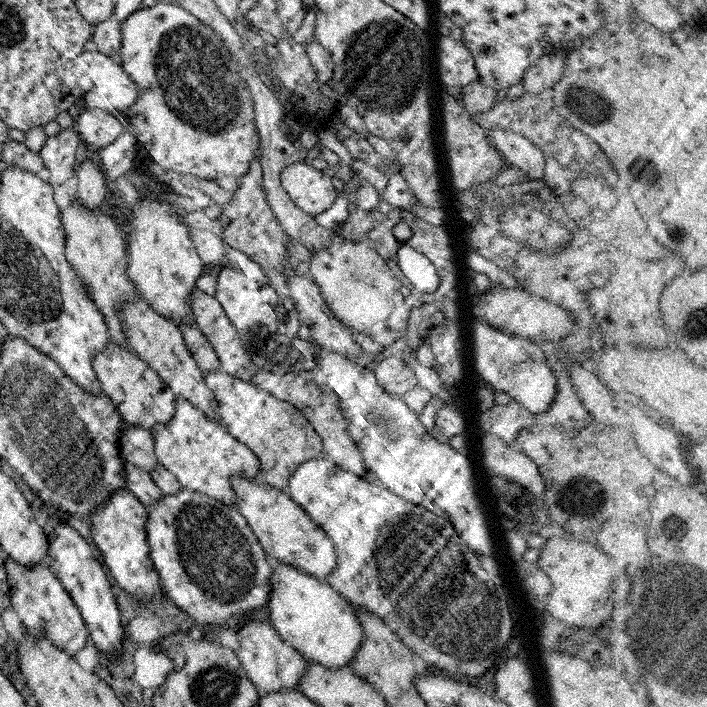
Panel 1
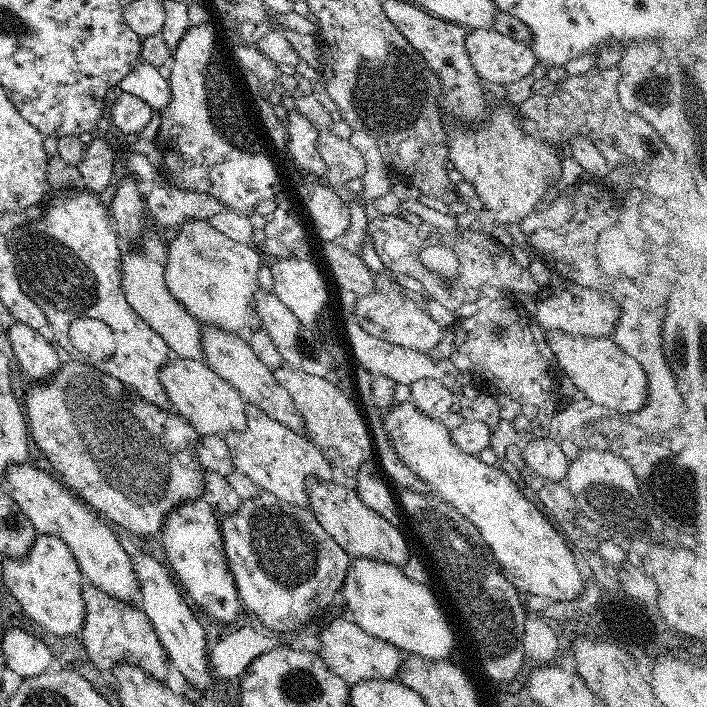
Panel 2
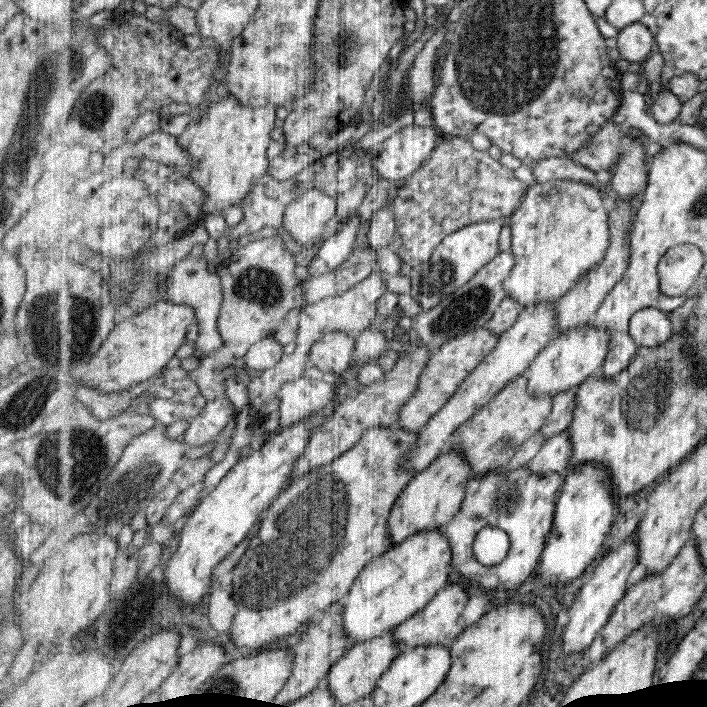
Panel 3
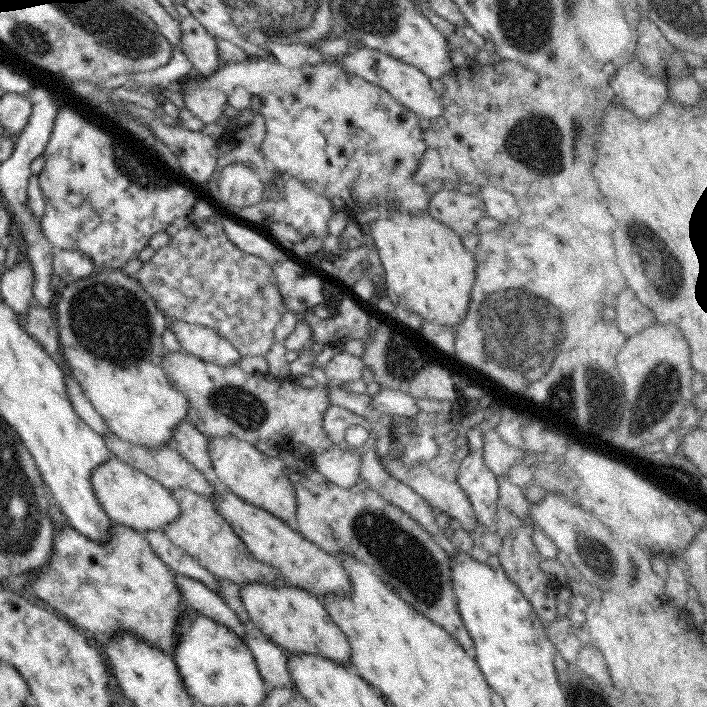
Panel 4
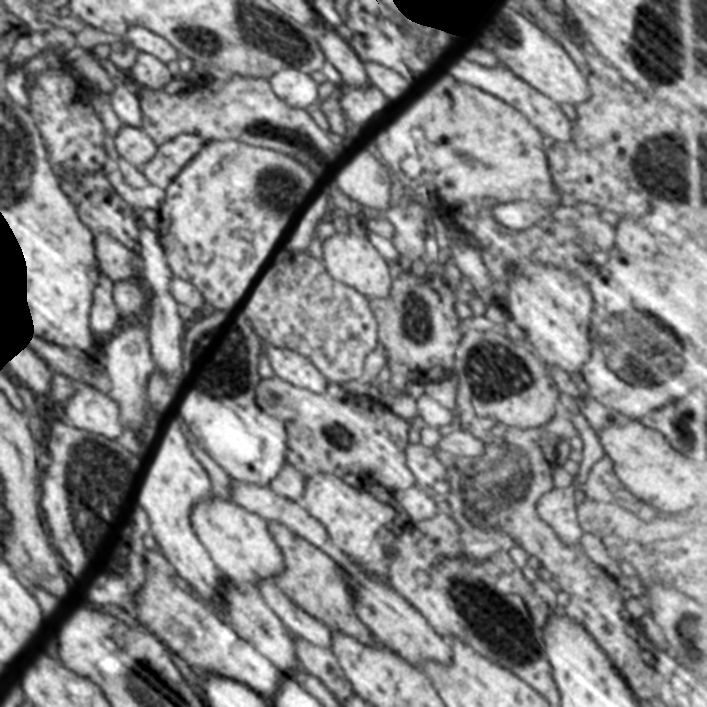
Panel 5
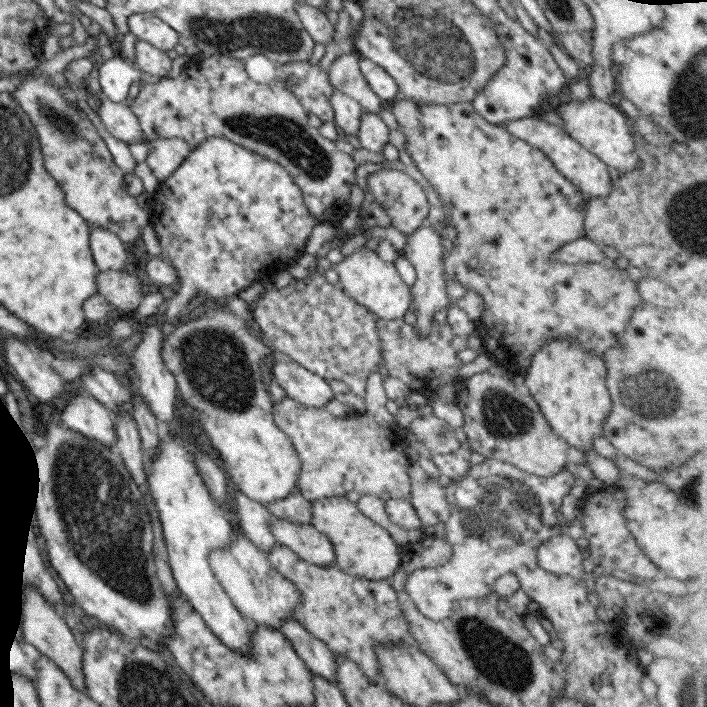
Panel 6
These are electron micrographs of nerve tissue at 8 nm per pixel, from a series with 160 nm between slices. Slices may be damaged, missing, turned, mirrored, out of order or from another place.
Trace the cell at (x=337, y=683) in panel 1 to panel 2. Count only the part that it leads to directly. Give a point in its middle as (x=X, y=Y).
(x=451, y=693)

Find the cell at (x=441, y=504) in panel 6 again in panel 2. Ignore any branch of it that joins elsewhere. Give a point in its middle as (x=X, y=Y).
(x=428, y=396)

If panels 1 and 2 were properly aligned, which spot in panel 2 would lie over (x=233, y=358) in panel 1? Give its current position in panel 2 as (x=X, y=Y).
(x=284, y=338)

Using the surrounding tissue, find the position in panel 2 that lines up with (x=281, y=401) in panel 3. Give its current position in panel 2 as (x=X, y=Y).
(x=481, y=449)

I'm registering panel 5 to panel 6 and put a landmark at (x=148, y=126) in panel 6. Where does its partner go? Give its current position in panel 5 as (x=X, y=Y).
(x=149, y=142)

